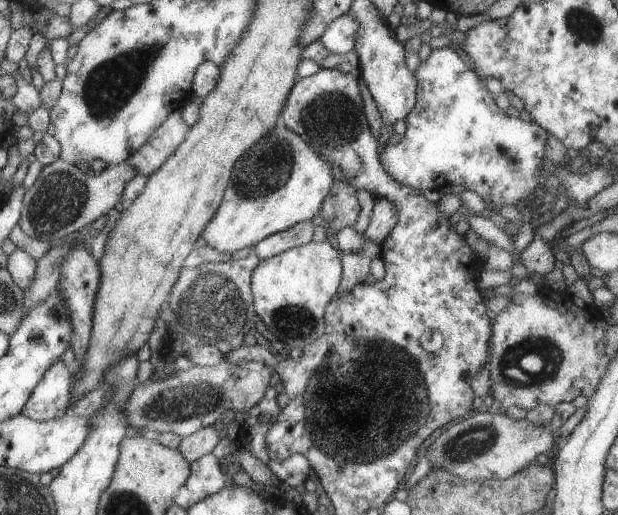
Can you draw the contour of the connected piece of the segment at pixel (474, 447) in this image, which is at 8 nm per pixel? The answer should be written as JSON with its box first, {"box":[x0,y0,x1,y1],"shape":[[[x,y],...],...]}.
{"box":[425,412,559,480],"shape":[[[473,412],[465,416],[460,422],[451,424],[447,430],[443,430],[429,446],[425,452],[429,456],[429,462],[432,468],[441,468],[447,470],[453,476],[459,476],[461,480],[483,480],[483,479],[506,479],[508,476],[525,468],[529,463],[535,462],[539,454],[550,455],[557,448],[556,439],[559,436],[559,430],[552,431],[548,424],[529,424],[525,418],[515,419],[498,413],[479,413]]]}

